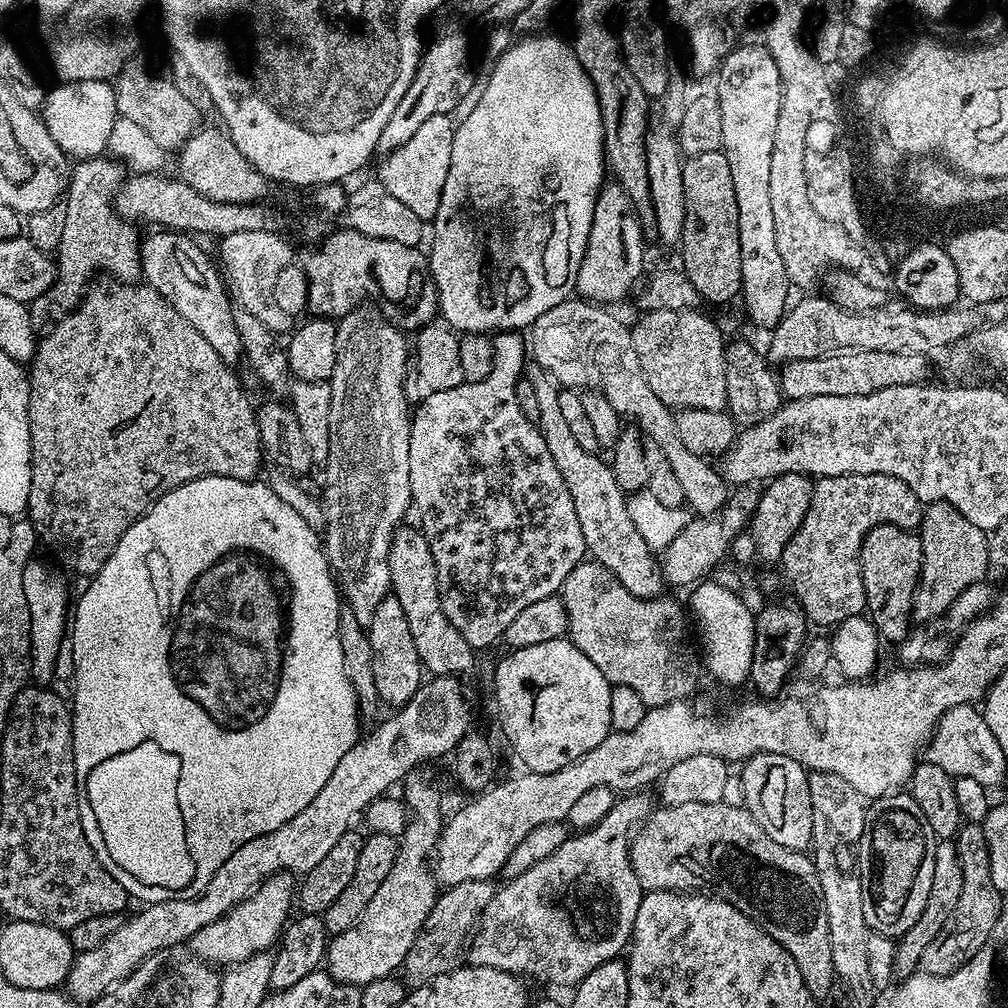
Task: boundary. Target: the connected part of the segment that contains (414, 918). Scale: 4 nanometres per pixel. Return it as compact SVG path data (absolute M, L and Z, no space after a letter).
M424 780L414 781L404 794L402 793L402 796L410 809L411 819L407 821L407 827L399 837L400 849L394 858L394 866L390 870L390 874L386 874L382 886L378 886L377 892L374 893L374 898L370 898L370 902L366 902L366 910L362 910L359 918L345 932L335 933L328 941L326 971L329 976L335 978L338 984L363 986L403 969L406 954L410 952L410 946L414 944L416 935L424 928L426 918L436 901L438 888L435 883L430 882L430 857L433 855L436 839L440 837L442 827L440 796L436 793L435 786L427 784Z

